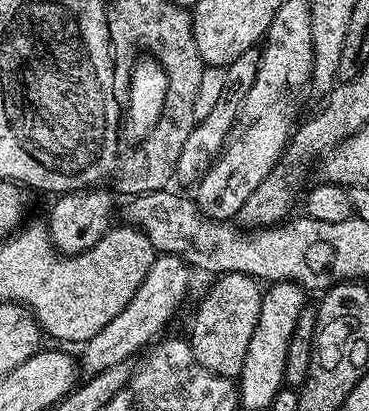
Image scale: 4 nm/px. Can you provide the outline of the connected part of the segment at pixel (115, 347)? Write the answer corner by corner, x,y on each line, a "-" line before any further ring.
175,254
157,256
130,304
126,304
126,308
122,308
122,312
118,312
118,316
98,332
98,336
90,336
90,340
83,343
81,350
84,351
78,354
83,373
88,376
101,374
106,368
114,368
114,364
128,362
147,342
152,341
183,304
188,294
188,273
190,267
183,258
177,258

